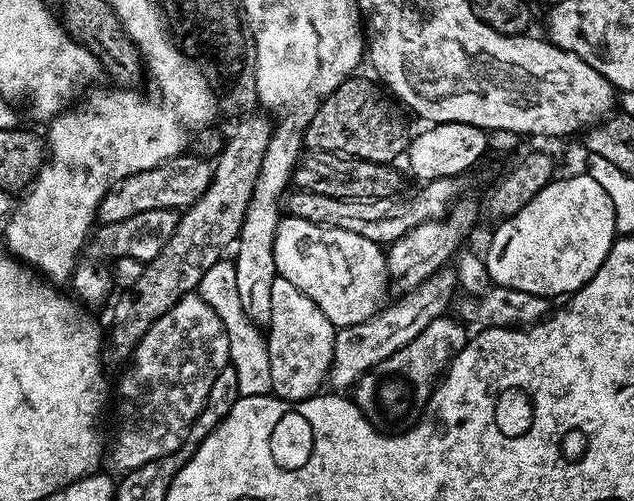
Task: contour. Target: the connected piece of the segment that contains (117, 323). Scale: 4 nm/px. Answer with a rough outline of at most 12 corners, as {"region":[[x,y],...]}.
{"region":[[244,115],[209,188],[179,214],[169,244],[111,314],[113,357],[238,239],[273,133]]}

